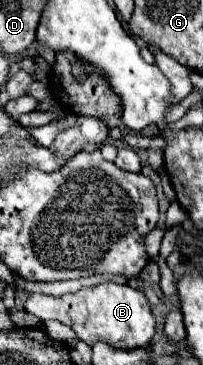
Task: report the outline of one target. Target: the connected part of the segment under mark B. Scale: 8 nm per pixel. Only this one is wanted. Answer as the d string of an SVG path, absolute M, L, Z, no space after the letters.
M114 281L84 287L76 293L68 293L62 297L32 293L24 309L36 315L40 321L56 319L72 327L76 335L88 345L104 341L116 349L138 349L150 345L150 339L154 335L154 315L150 311L146 295L140 289L134 289L130 285L118 285Z

